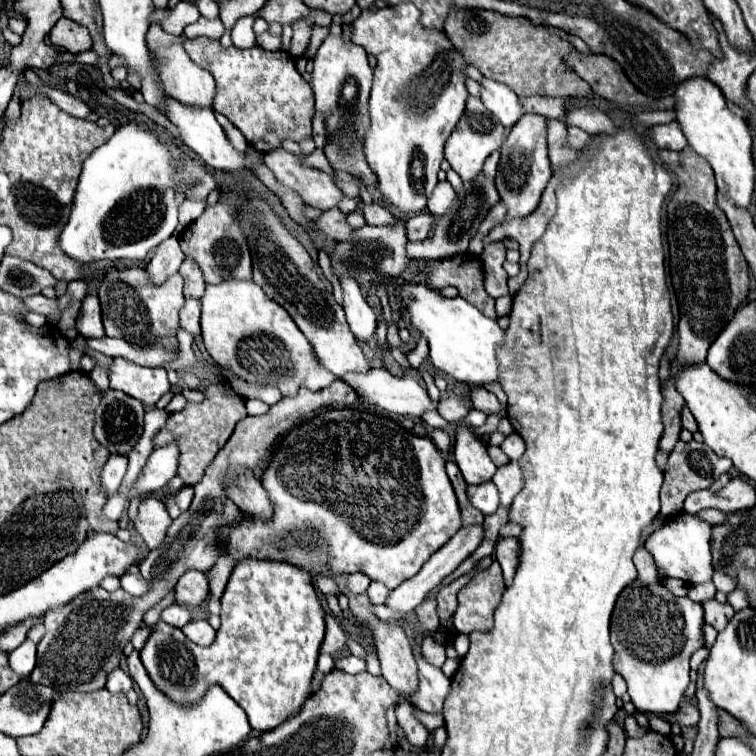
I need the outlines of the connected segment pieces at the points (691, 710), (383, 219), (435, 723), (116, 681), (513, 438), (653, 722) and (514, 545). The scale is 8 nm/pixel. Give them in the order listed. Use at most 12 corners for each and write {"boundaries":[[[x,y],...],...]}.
{"boundaries":[[[684,702],[672,722],[696,726],[700,712],[690,702]],[[380,202],[362,204],[374,226],[394,224],[396,218]],[[416,710],[422,724],[436,730],[445,724],[442,713]],[[118,668],[106,682],[112,694],[128,694],[132,678]],[[514,432],[500,448],[510,460],[524,454],[524,440]],[[653,714],[647,715],[650,729],[669,735],[671,724]],[[500,538],[496,560],[510,586],[518,566],[518,540]]]}

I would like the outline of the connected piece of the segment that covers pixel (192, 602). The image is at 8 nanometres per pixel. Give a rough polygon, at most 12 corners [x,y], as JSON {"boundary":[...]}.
{"boundary":[[186,572],[176,584],[176,602],[200,606],[208,596],[208,578]]}

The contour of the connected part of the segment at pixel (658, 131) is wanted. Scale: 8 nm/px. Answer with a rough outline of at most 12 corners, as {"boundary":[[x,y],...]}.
{"boundary":[[678,122],[654,126],[658,148],[688,148]]}

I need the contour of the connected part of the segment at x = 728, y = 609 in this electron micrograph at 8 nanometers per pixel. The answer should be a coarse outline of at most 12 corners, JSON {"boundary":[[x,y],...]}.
{"boundary":[[706,600],[704,620],[718,632],[734,616],[734,608],[726,602]]}

